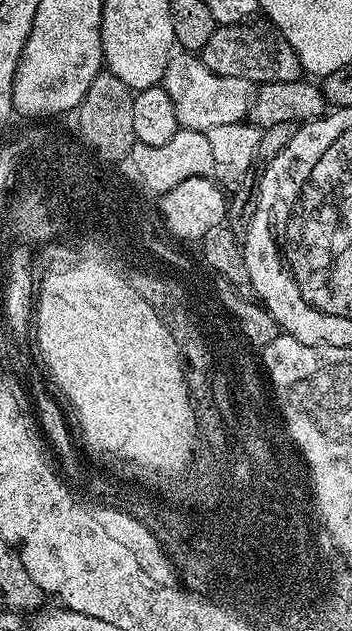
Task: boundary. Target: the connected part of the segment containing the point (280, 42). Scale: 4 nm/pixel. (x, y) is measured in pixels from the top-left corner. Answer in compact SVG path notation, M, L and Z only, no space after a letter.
M258 21L253 24L218 26L214 29L208 44L204 44L200 52L203 64L220 76L236 76L255 84L299 81L304 71L288 40L284 40L284 36L273 26L265 21Z

